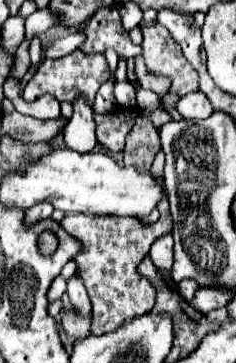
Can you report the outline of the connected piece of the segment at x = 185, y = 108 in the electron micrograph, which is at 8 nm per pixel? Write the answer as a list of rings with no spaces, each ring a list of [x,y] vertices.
[[[193,91],[193,93],[183,95],[177,101],[175,109],[179,111],[181,117],[187,117],[187,119],[207,119],[213,113],[211,103],[207,101],[207,97],[201,91]]]

